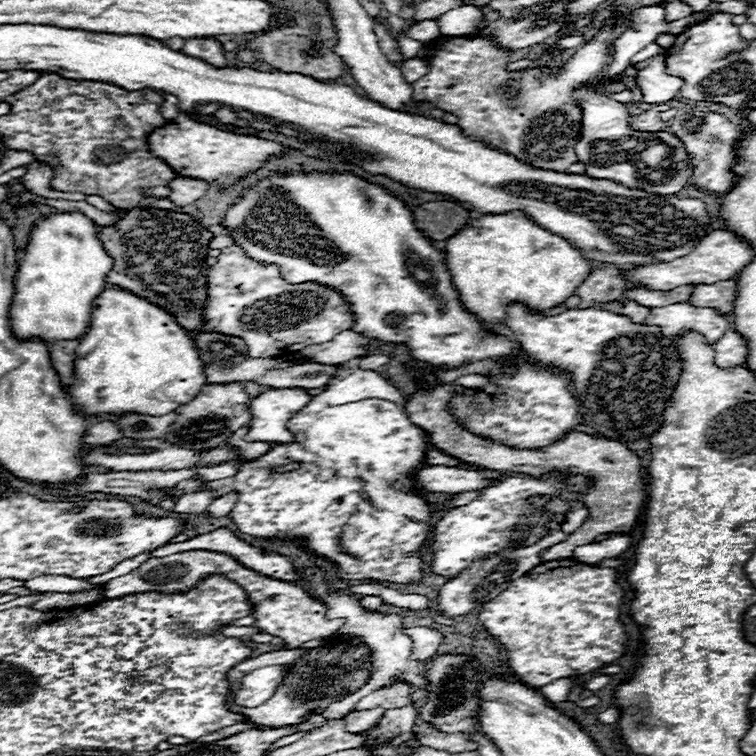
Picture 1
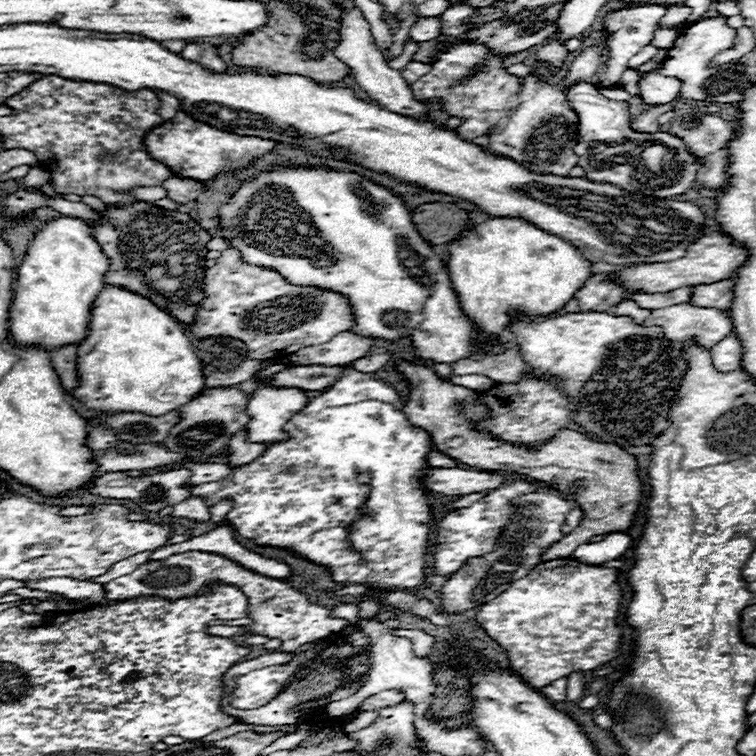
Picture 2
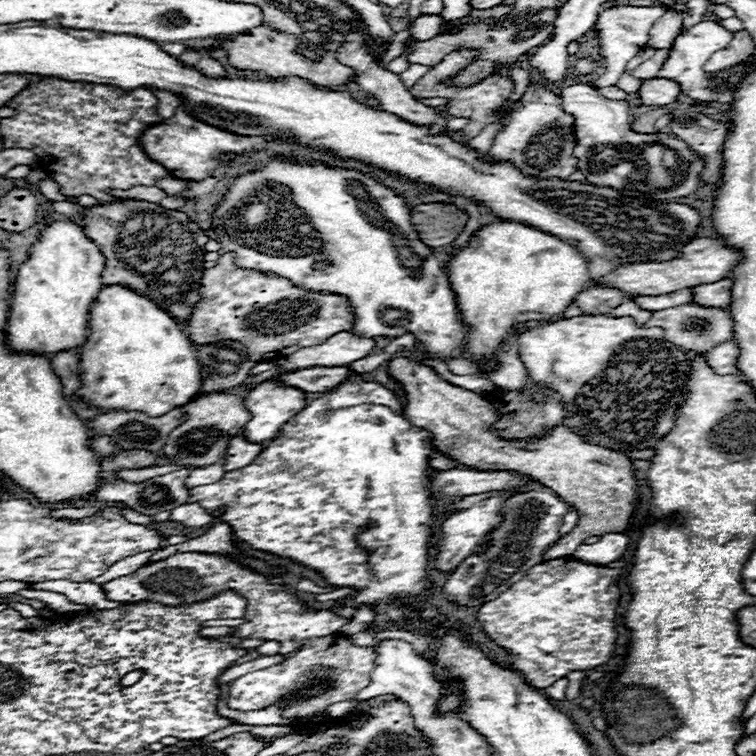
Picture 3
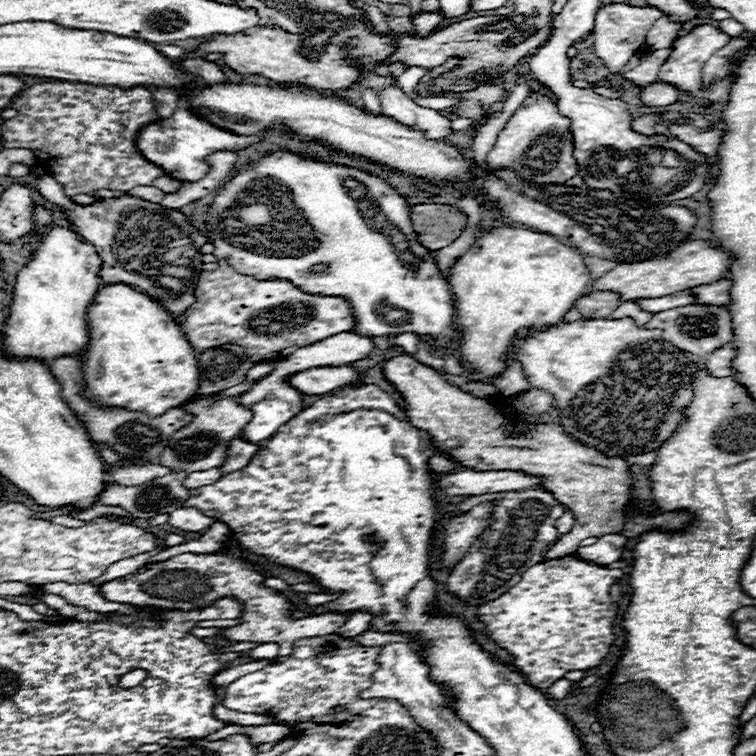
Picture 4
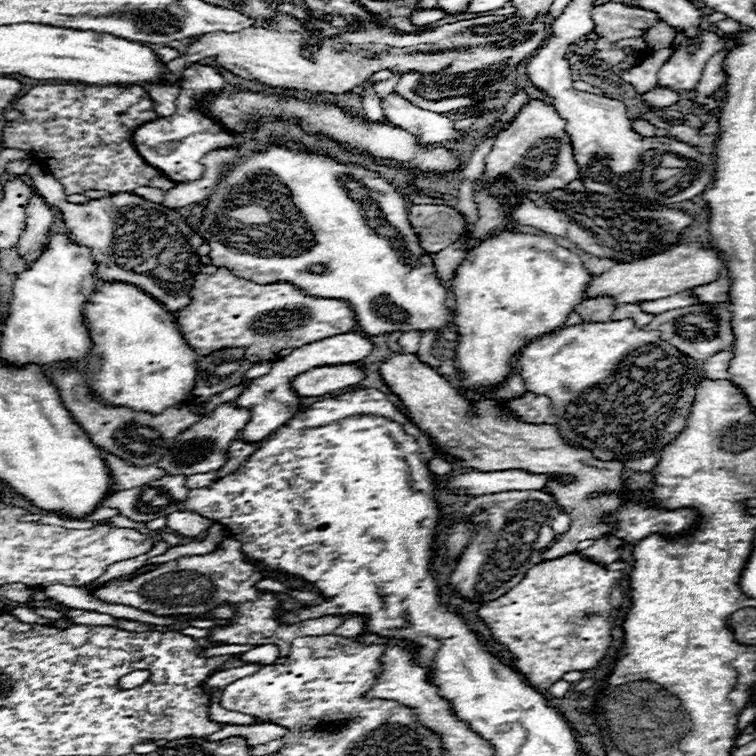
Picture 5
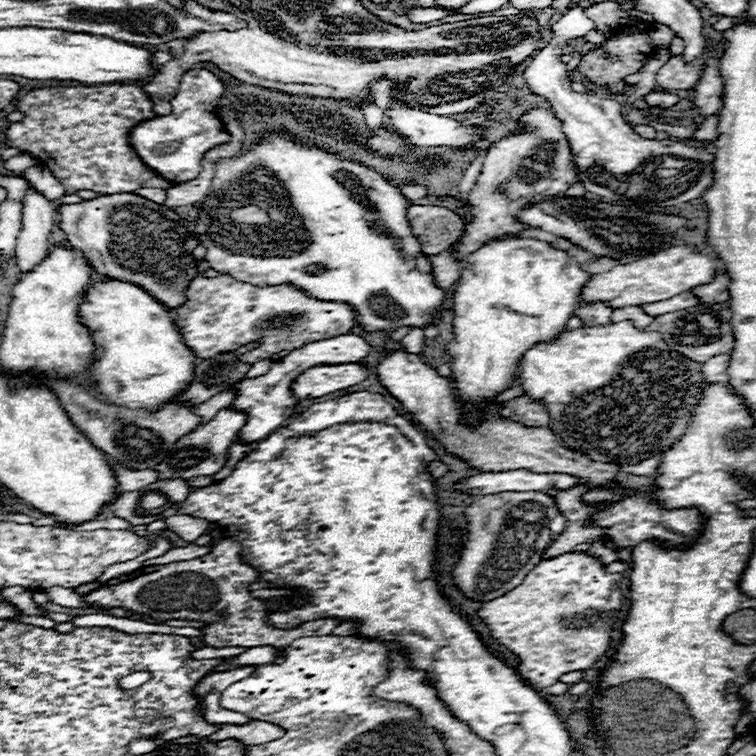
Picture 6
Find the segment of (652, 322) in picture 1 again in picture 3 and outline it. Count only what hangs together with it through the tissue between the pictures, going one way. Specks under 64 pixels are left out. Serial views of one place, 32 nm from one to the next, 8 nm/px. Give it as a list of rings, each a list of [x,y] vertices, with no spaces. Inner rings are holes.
[[[696,304],[658,310],[652,314],[652,318],[646,322],[646,326],[660,326],[664,330],[664,338],[668,338],[668,342],[680,346],[682,350],[694,350],[698,354],[708,354],[720,342],[726,342],[732,338],[732,318],[730,318],[728,310],[696,306]]]

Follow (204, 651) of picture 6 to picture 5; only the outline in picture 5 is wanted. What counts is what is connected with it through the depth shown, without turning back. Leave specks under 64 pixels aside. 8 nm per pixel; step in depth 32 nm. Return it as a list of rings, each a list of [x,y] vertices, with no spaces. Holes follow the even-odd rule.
[[[232,644],[232,646],[210,646],[210,648],[202,650],[202,656],[238,656],[238,654],[244,654],[250,648],[254,648],[254,646],[238,646],[238,644]]]

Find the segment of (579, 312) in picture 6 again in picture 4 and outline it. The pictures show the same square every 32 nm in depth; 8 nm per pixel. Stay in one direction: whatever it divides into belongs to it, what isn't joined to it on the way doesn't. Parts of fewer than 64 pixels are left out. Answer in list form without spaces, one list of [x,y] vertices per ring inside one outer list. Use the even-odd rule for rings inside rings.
[[[598,292],[590,296],[582,296],[576,302],[576,310],[582,314],[582,318],[608,318],[616,308],[620,306],[618,294],[612,292]]]

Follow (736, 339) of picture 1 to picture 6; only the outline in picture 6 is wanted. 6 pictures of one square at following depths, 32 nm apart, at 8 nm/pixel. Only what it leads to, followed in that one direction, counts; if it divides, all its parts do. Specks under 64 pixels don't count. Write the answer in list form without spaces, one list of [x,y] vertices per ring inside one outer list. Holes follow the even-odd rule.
[[[724,354],[706,360],[706,362],[702,364],[704,380],[706,380],[708,384],[714,384],[714,382],[728,382],[726,368],[728,368],[728,356],[724,356]]]

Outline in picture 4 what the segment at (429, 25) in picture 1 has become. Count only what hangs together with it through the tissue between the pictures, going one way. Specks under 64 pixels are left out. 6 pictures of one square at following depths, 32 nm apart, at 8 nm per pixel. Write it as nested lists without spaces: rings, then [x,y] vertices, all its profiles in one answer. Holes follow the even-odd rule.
[[[420,12],[412,16],[412,35],[425,38],[432,30],[436,30],[438,22],[444,18],[442,12]]]

